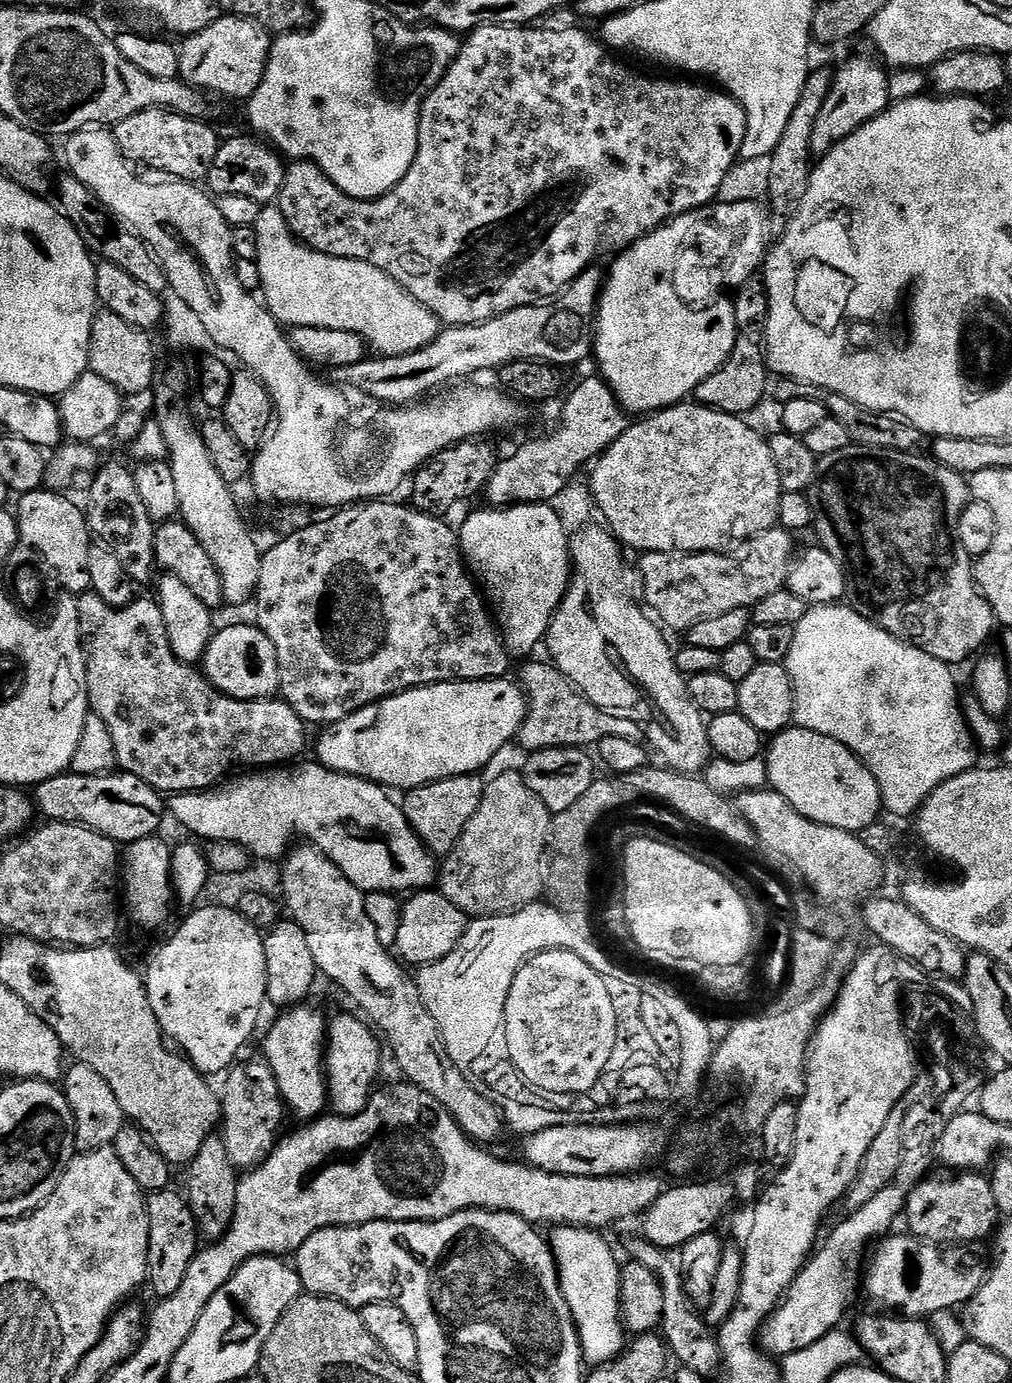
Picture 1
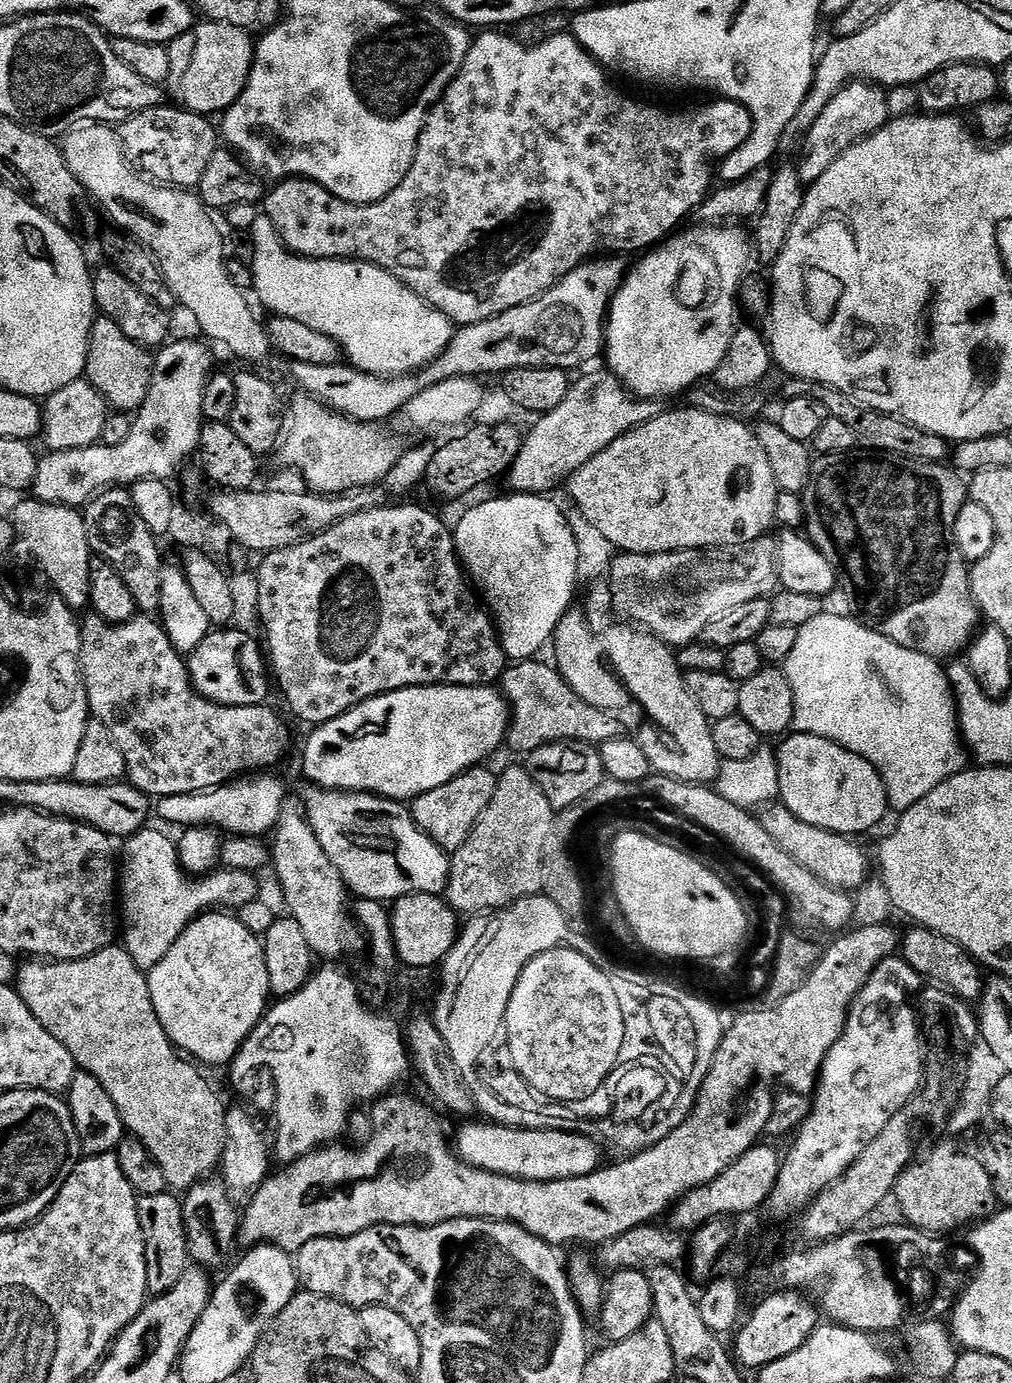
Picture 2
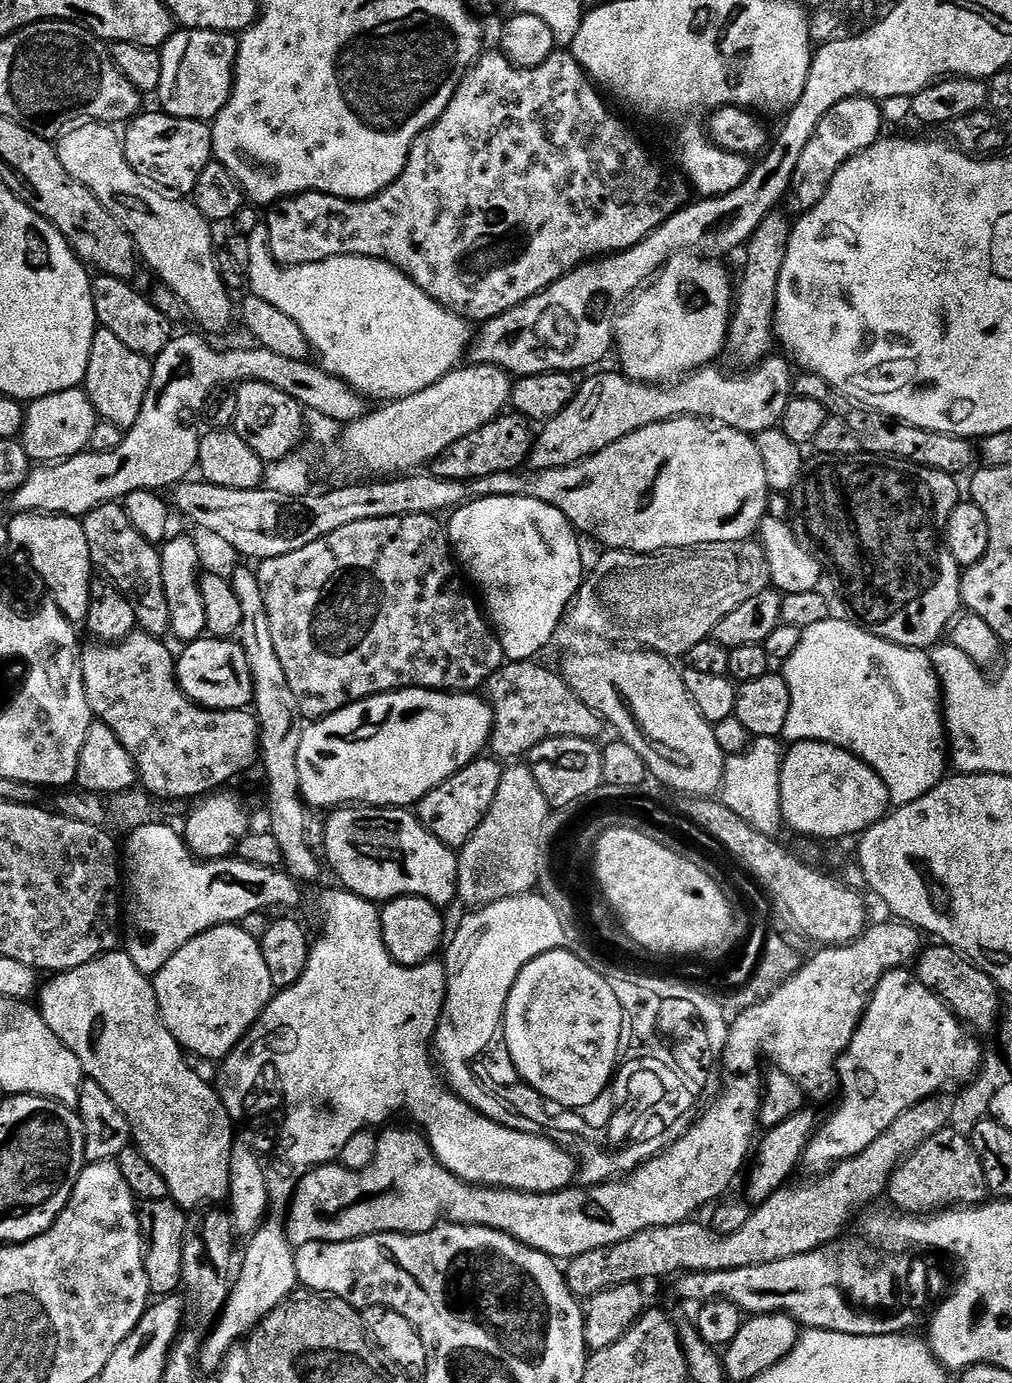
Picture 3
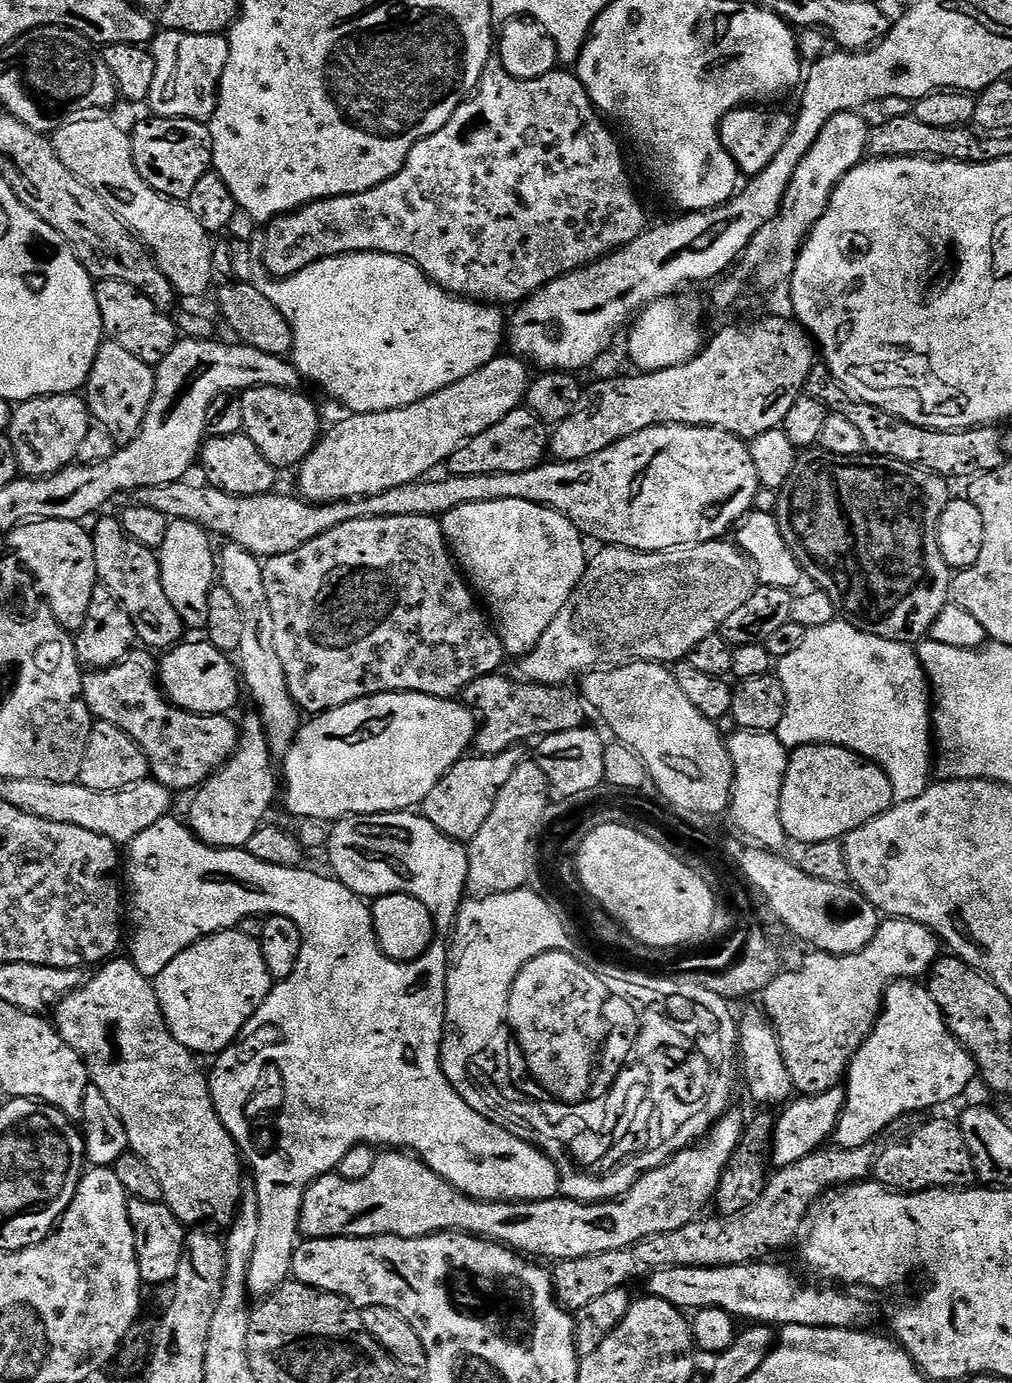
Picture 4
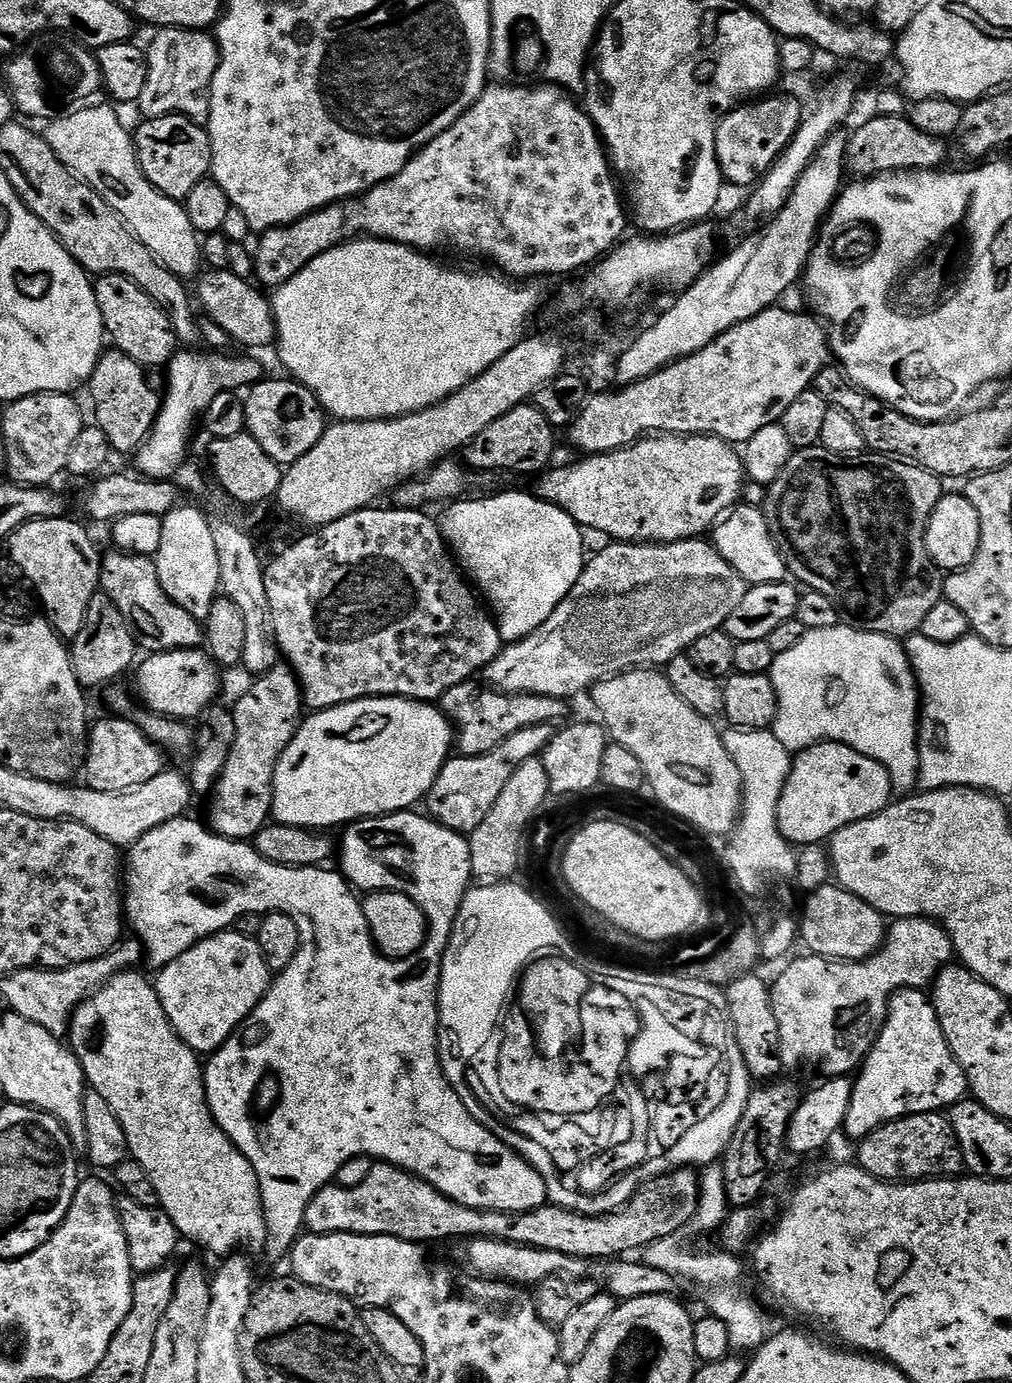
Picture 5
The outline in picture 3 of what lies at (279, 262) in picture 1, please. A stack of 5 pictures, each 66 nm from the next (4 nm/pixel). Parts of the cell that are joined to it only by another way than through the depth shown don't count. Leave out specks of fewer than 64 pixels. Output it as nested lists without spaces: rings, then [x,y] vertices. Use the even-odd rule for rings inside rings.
[[[259,226],[246,236],[250,246],[250,262],[246,269],[251,295],[278,306],[286,318],[298,322],[306,334],[308,347],[320,355],[319,367],[331,376],[345,380],[351,388],[369,401],[391,402],[403,396],[418,394],[426,386],[434,386],[465,359],[474,339],[474,328],[464,317],[447,311],[430,294],[426,294],[405,272],[384,260],[365,256],[339,256],[313,264],[281,268],[270,254],[267,227]]]

